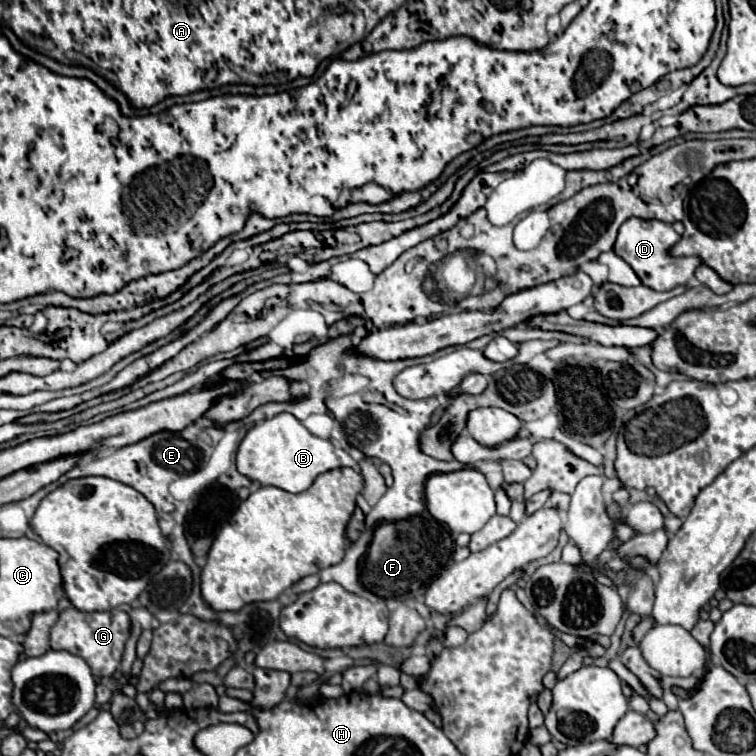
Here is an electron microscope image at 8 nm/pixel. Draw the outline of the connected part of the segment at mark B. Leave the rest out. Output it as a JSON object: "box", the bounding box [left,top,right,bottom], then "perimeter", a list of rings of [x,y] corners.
{"box":[236,413,358,493],"perimeter":[[[278,413],[272,419],[256,423],[244,435],[236,453],[236,469],[250,481],[256,481],[260,485],[272,485],[290,493],[306,491],[320,473],[336,467],[358,469],[358,463],[332,441],[320,439],[306,431],[306,427],[302,427],[302,423],[290,413]]]}

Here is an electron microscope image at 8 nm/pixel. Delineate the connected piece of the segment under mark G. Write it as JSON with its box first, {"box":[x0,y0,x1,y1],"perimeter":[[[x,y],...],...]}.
{"box":[50,607,130,677],"perimeter":[[[74,607],[60,611],[60,619],[50,631],[50,647],[52,649],[62,649],[72,655],[82,657],[94,677],[108,677],[114,675],[116,669],[120,667],[124,643],[130,635],[130,617],[122,609],[112,609],[112,611],[78,611]]]}

